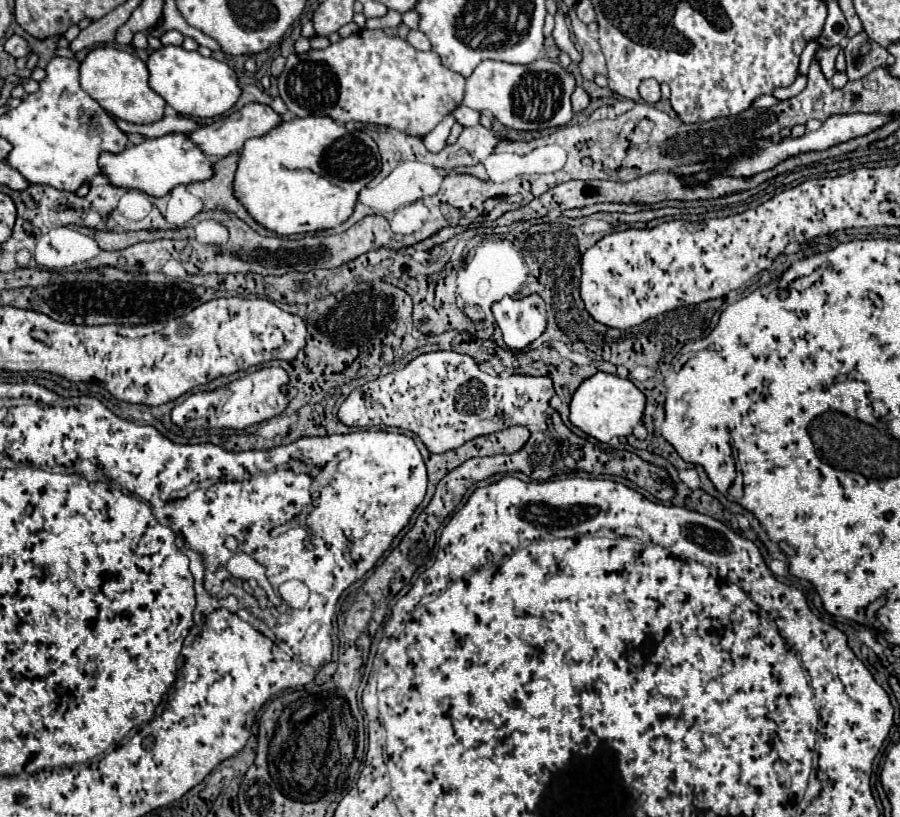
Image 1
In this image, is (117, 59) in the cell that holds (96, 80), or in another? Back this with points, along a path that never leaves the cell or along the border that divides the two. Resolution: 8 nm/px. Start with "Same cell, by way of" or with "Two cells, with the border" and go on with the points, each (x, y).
Same cell, by way of (117, 74)

